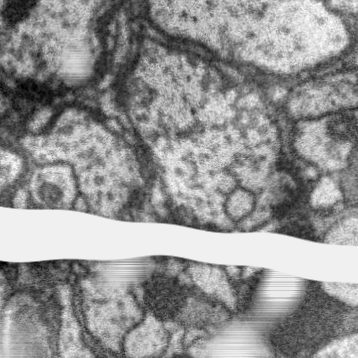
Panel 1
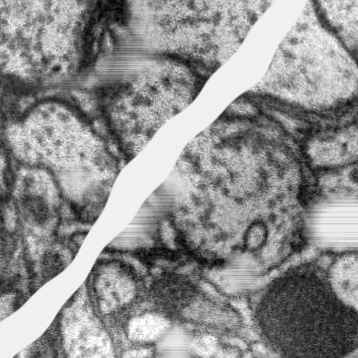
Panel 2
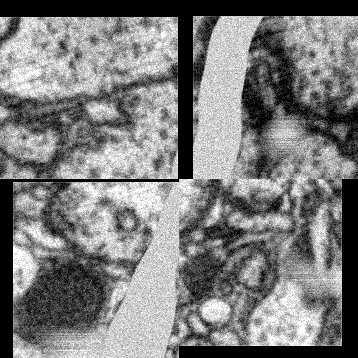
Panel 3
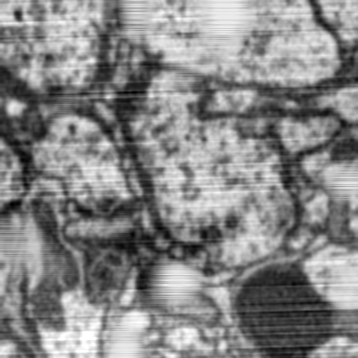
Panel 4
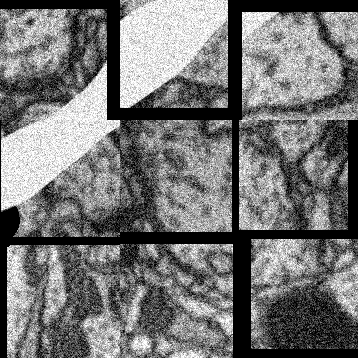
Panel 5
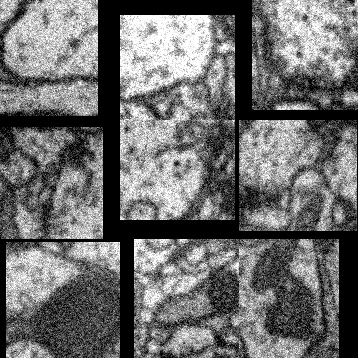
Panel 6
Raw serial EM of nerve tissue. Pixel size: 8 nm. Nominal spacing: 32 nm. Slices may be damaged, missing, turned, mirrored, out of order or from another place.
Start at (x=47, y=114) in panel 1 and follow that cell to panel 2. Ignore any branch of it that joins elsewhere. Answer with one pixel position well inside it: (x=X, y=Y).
(x=26, y=101)

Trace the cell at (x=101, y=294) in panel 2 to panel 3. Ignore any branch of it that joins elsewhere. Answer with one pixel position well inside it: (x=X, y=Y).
(x=250, y=272)

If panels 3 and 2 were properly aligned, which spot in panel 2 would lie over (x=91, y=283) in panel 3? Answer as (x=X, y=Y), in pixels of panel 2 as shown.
(x=275, y=298)

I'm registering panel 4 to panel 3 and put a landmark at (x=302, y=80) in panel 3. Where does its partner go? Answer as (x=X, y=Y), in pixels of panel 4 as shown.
(x=86, y=60)

